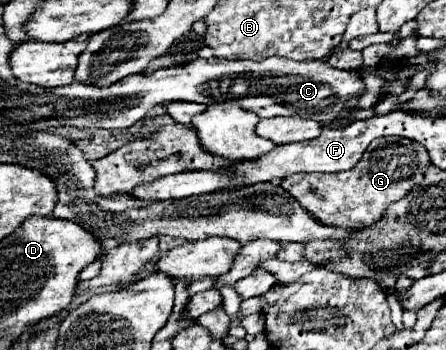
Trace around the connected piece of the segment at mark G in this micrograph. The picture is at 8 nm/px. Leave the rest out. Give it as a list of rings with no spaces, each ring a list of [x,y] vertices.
[[[377,139],[363,153],[361,161],[343,173],[295,173],[283,179],[281,187],[289,191],[299,205],[323,225],[333,227],[369,227],[383,217],[389,203],[405,197],[423,179],[425,167],[429,167],[429,155],[417,141]]]

